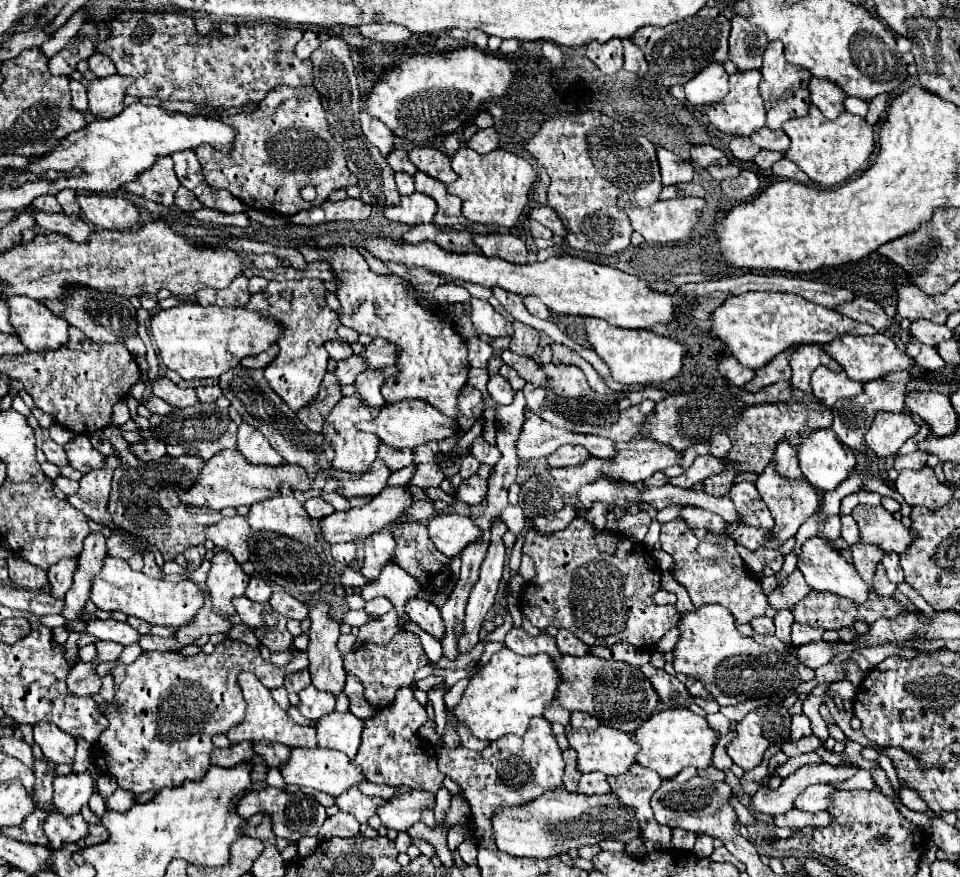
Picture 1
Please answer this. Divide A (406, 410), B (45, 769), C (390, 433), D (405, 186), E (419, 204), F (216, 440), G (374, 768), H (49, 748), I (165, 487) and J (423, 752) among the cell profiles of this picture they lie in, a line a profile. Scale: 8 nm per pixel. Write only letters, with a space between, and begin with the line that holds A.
A C
B
D
E
F
G J
H
I

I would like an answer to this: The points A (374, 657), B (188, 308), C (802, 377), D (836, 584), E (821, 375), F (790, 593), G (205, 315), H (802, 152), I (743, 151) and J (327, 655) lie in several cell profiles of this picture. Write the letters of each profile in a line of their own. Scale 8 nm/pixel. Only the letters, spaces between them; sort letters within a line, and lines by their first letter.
A
B G
C
D
E
F
H
I
J

